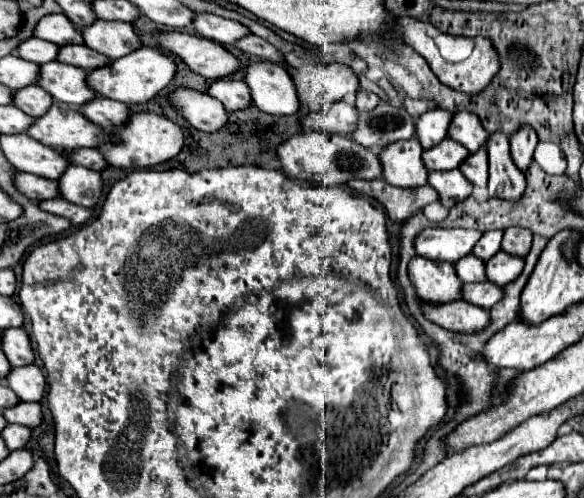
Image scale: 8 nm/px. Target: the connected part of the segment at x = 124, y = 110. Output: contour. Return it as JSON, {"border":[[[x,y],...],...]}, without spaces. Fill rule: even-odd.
{"border":[[[98,96],[92,102],[88,102],[88,106],[82,106],[82,114],[90,122],[96,122],[98,126],[102,126],[104,130],[116,130],[128,122],[130,108],[122,102]]]}

